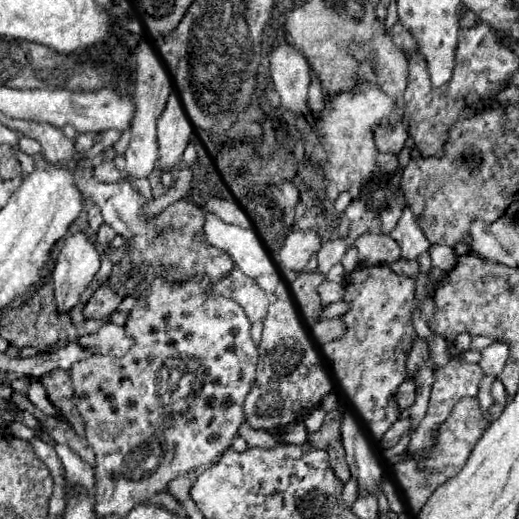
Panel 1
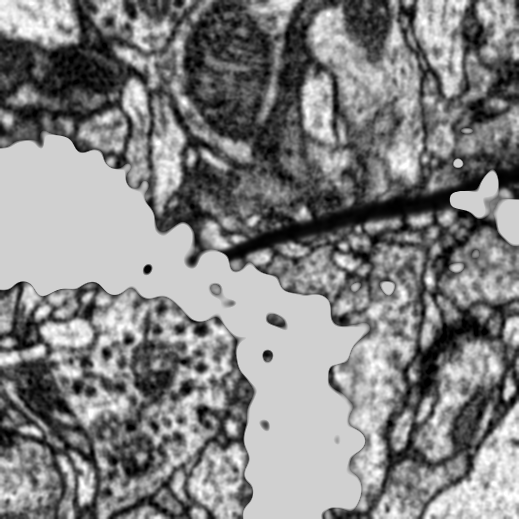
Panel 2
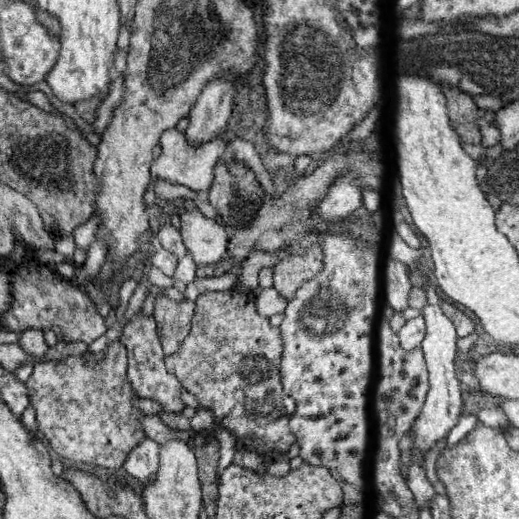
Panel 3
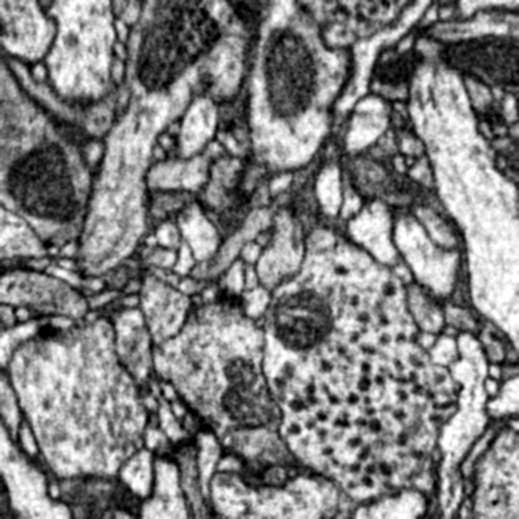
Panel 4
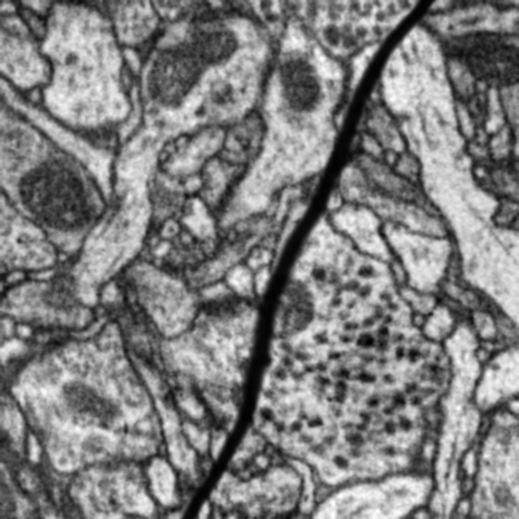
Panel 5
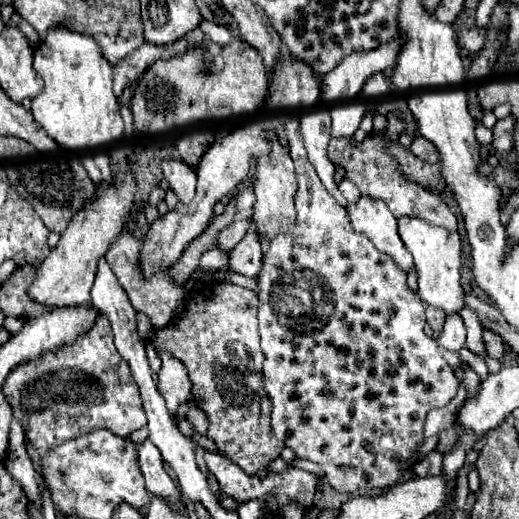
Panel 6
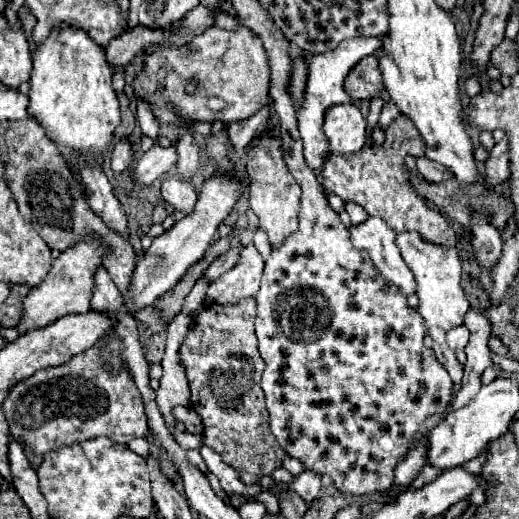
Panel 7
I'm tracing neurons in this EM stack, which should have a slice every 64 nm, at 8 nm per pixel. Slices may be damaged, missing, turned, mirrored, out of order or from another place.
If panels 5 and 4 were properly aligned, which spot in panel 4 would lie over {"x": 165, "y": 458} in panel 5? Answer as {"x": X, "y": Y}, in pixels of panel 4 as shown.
{"x": 149, "y": 455}

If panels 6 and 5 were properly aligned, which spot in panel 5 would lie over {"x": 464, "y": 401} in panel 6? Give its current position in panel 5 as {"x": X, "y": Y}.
{"x": 460, "y": 388}

